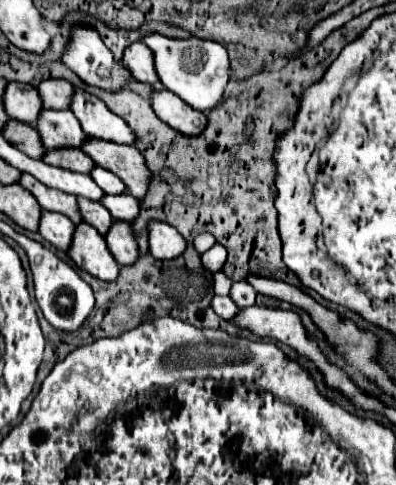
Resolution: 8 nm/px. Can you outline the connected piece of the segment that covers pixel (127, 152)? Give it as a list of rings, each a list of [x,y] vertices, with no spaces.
[[[93,137],[93,141],[89,141],[89,145],[85,145],[83,149],[99,167],[115,173],[121,181],[125,181],[129,193],[143,201],[147,191],[149,191],[149,183],[153,181],[153,173],[149,171],[145,157],[139,153],[137,147],[129,147],[129,145],[109,145],[109,141],[97,141]]]

